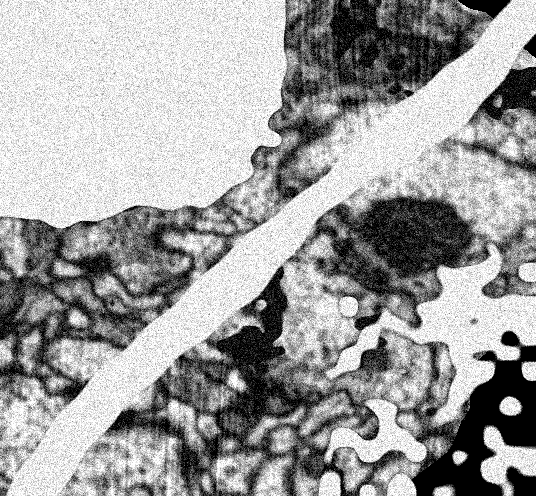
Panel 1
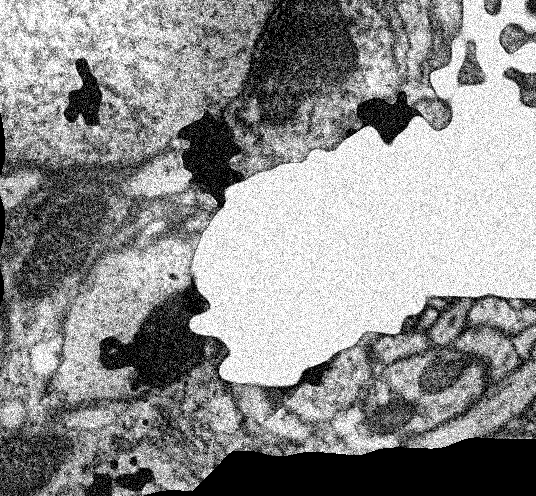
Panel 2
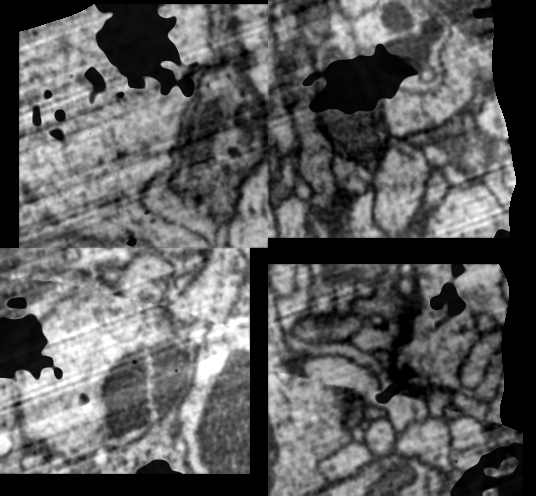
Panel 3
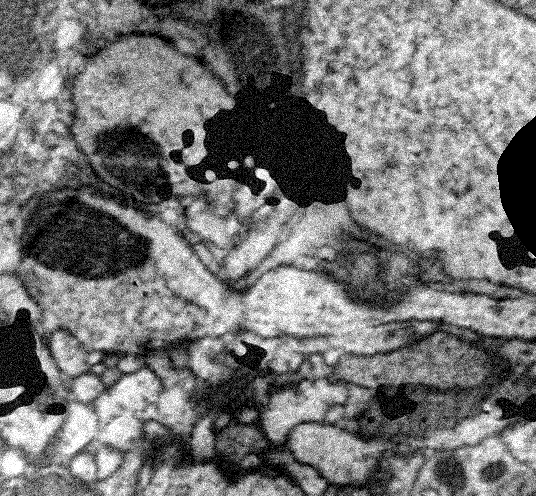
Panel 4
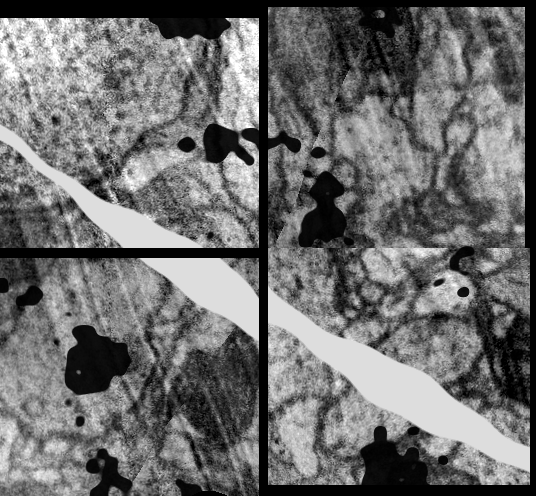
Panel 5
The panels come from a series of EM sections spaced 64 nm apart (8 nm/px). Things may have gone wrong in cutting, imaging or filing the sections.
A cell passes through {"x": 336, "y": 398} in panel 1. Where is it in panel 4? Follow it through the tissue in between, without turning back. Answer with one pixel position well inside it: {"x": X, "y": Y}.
{"x": 70, "y": 359}

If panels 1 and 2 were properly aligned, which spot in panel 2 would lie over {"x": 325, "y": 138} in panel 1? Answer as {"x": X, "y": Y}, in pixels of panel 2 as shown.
{"x": 151, "y": 258}

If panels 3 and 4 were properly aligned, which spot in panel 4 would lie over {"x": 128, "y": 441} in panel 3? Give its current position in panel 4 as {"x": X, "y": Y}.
{"x": 70, "y": 132}

